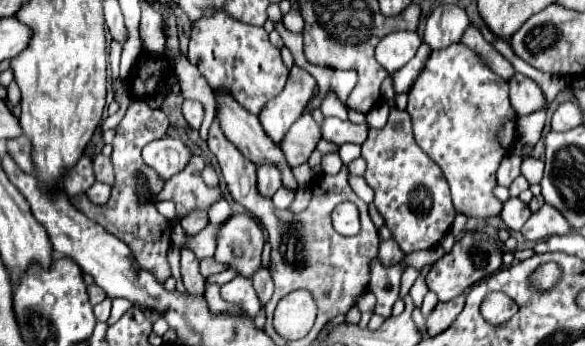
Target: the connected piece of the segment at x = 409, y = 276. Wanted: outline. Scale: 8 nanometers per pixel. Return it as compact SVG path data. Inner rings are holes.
M408 267L408 269L406 269L404 273L402 273L402 287L400 287L400 299L404 299L404 297L408 295L408 291L410 291L410 287L414 285L416 277L418 277L418 271L412 271L412 267Z

